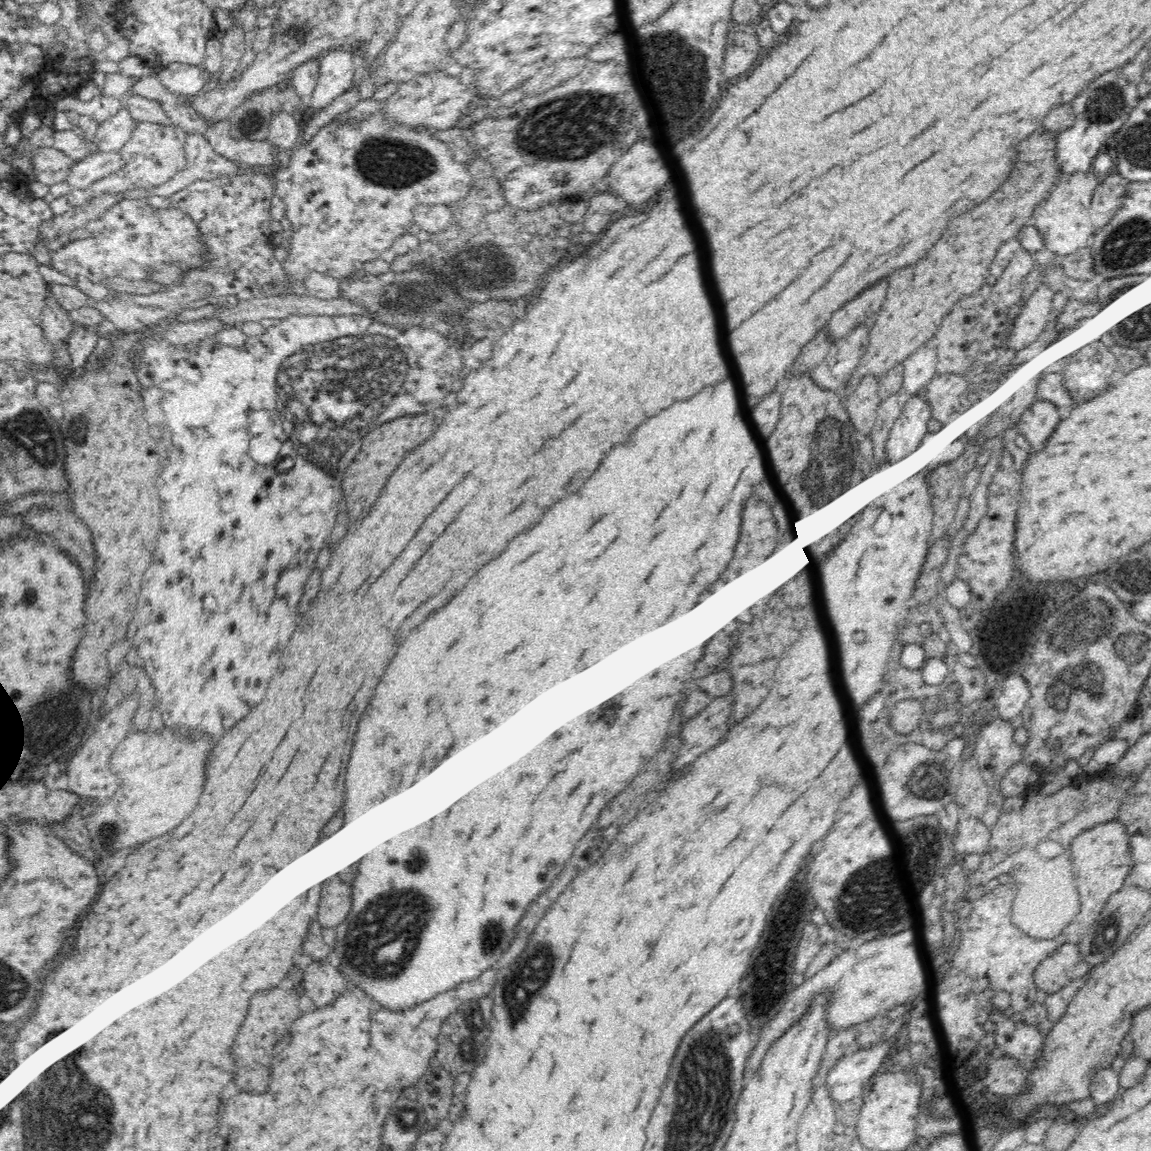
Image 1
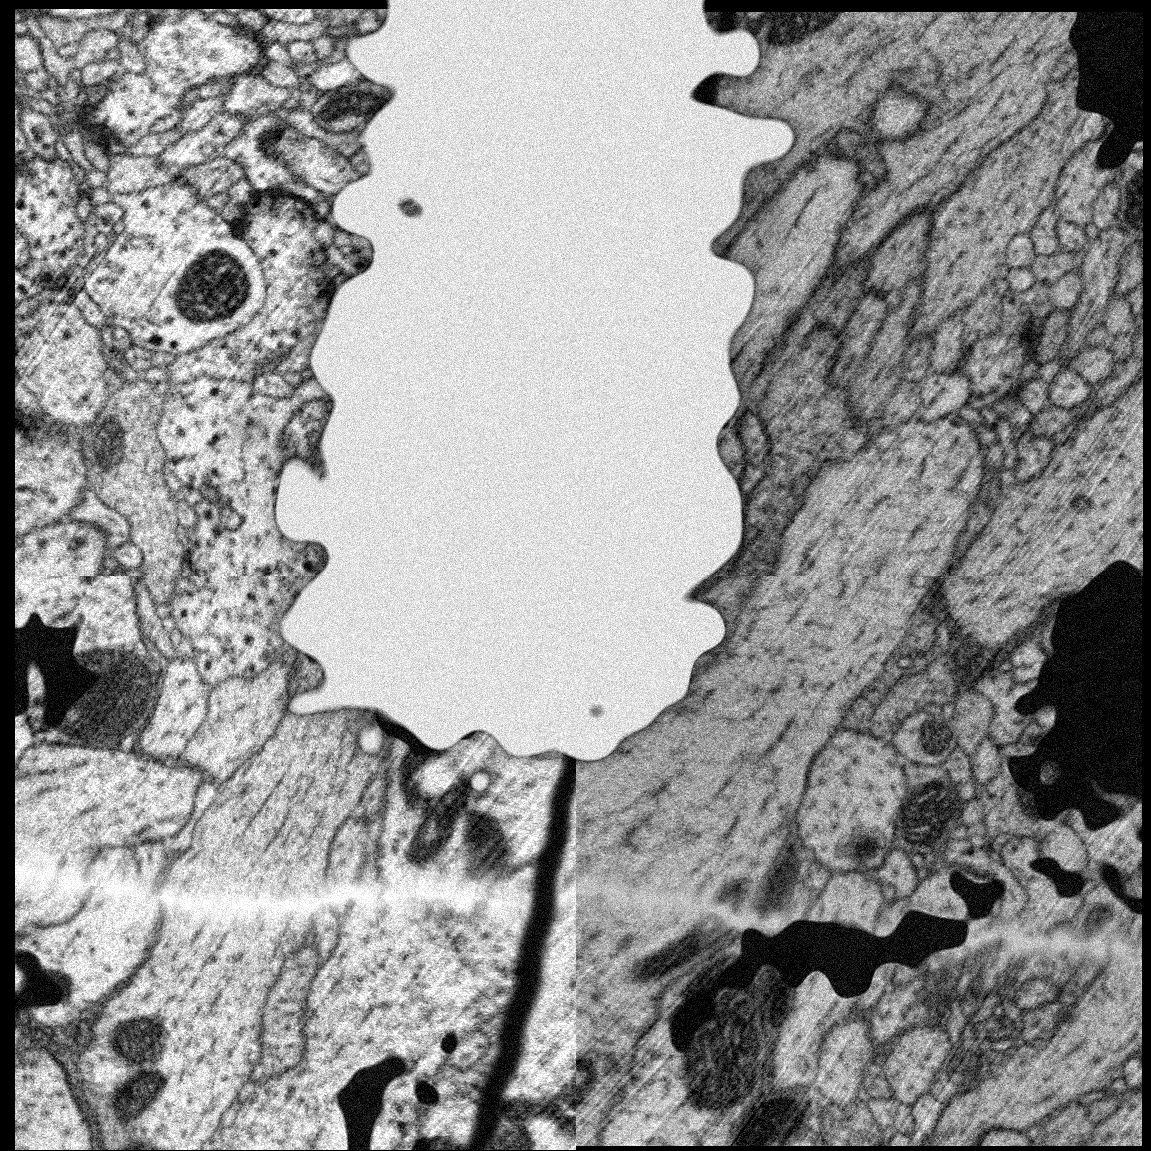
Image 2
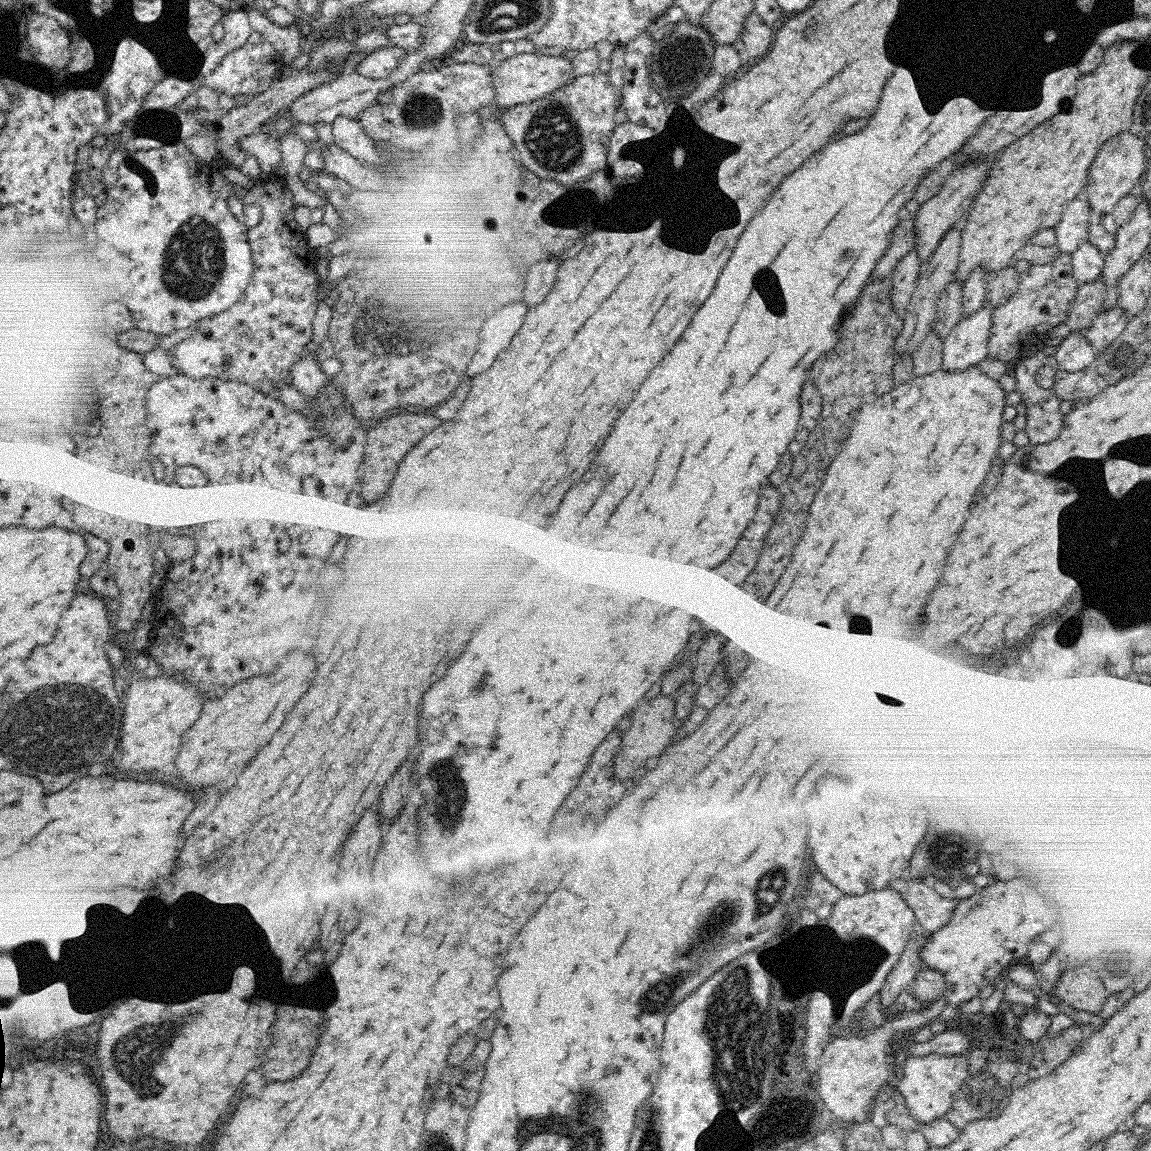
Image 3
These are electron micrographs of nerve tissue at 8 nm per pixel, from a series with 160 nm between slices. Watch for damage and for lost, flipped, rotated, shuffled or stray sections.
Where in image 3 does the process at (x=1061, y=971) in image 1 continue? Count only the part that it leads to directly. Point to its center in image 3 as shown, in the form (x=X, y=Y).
(x=1081, y=988)

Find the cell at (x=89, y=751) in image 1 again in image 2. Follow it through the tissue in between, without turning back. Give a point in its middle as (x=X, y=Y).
(x=182, y=705)

